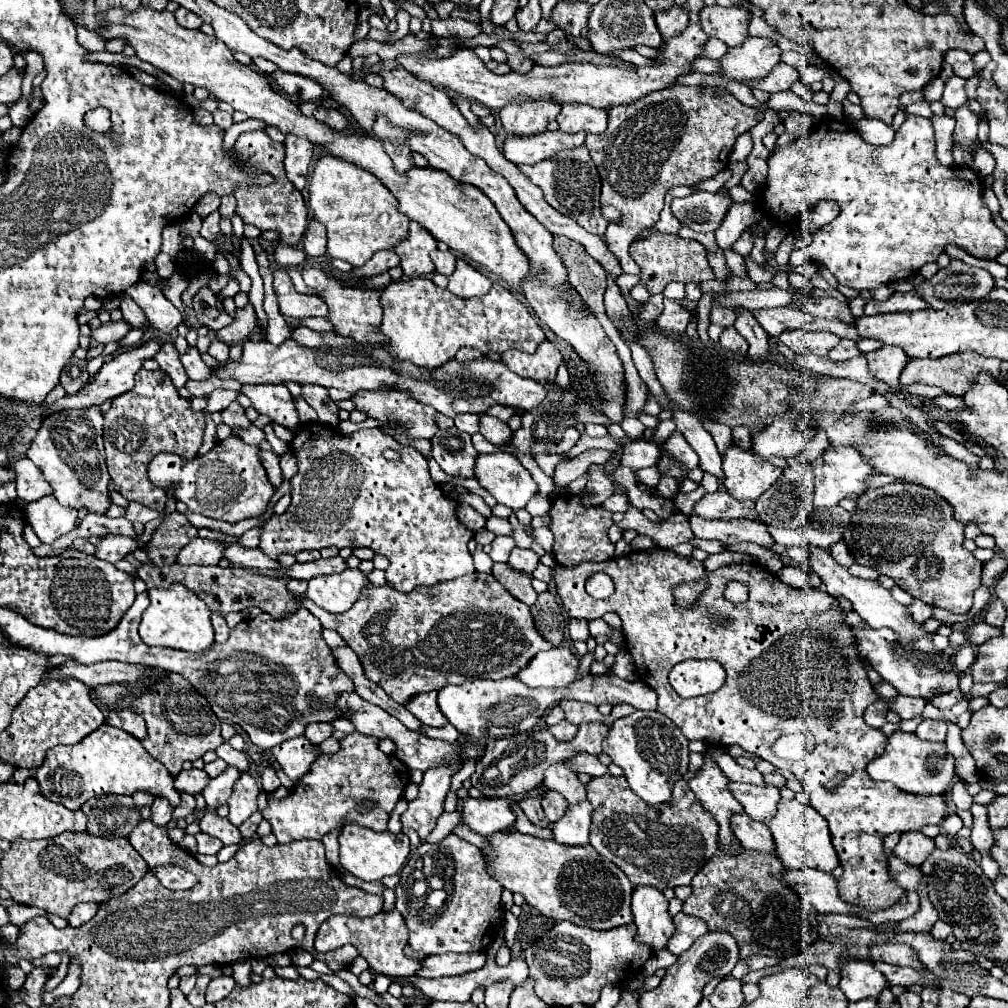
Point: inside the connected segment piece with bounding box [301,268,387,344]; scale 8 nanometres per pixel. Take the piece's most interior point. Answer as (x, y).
(357, 313)

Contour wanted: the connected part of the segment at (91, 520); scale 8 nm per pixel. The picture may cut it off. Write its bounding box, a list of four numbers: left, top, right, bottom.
[33,514,137,557]

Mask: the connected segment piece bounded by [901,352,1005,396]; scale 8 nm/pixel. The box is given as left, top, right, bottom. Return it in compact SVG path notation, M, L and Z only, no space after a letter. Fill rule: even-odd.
M957 352L957 354L949 354L937 360L909 360L909 364L905 366L903 374L901 374L901 384L929 384L929 386L939 386L943 388L949 396L965 396L965 392L971 388L975 374L979 372L987 372L991 374L999 384L1005 384L1001 380L1001 360L999 358L985 358L981 354L975 352Z

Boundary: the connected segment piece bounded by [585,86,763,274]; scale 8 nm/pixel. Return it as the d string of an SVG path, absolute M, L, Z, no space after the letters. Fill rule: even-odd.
M671 86L667 90L649 94L649 98L641 98L631 106L613 106L607 112L607 120L607 130L603 134L589 134L585 146L589 148L591 158L601 174L601 204L611 204L623 210L623 222L609 224L605 242L609 250L621 260L621 266L627 274L639 274L639 266L631 258L629 246L643 228L649 228L659 220L665 194L673 186L695 186L697 182L713 178L717 172L725 170L729 166L729 154L737 136L759 124L763 114L759 108L741 104L731 92L719 94L717 90L715 94L715 88L703 90L699 86Z

